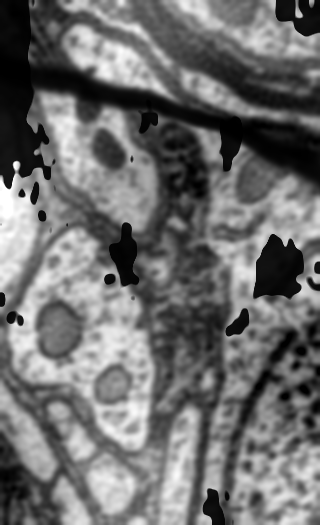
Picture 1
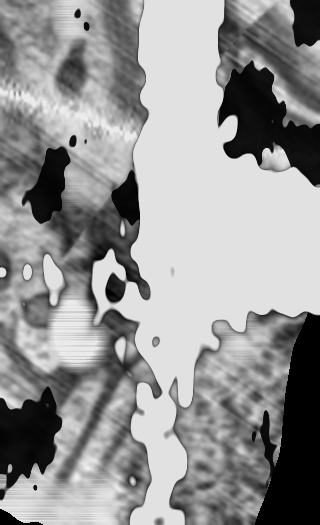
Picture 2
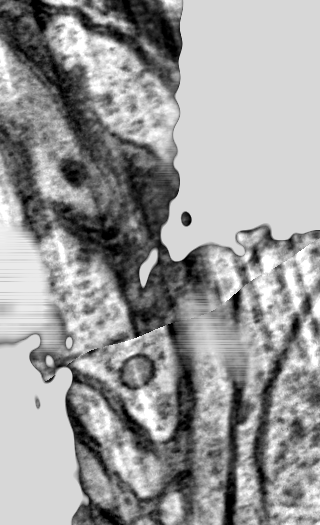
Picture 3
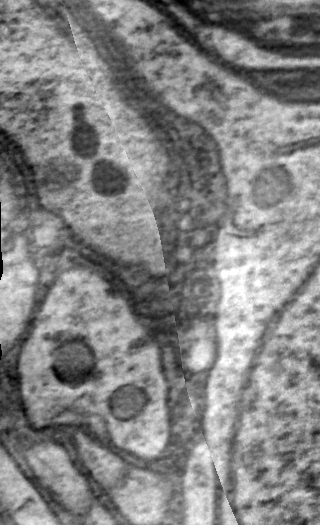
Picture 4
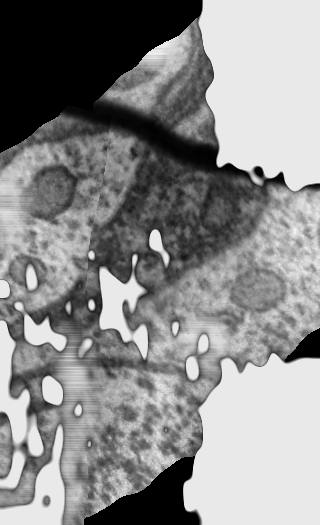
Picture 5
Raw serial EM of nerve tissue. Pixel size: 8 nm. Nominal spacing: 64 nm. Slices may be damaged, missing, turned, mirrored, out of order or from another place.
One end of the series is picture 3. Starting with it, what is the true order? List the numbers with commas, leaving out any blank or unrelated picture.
3, 5, 1, 2, 4

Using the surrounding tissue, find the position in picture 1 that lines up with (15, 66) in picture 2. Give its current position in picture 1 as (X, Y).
(33, 116)

